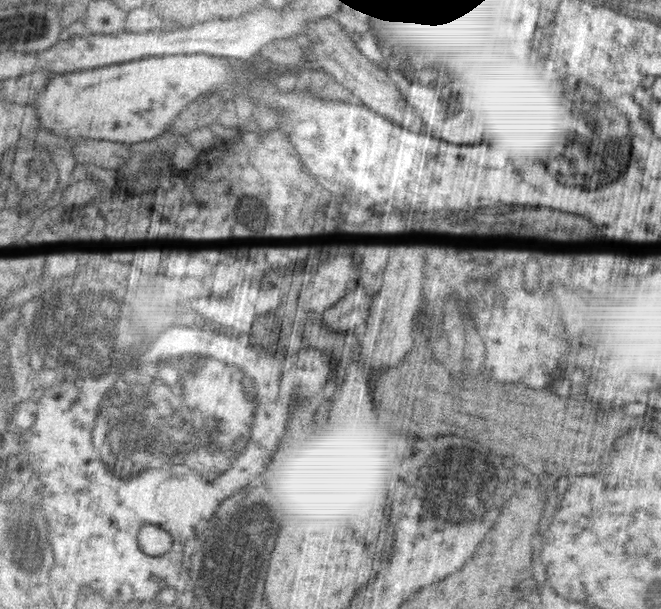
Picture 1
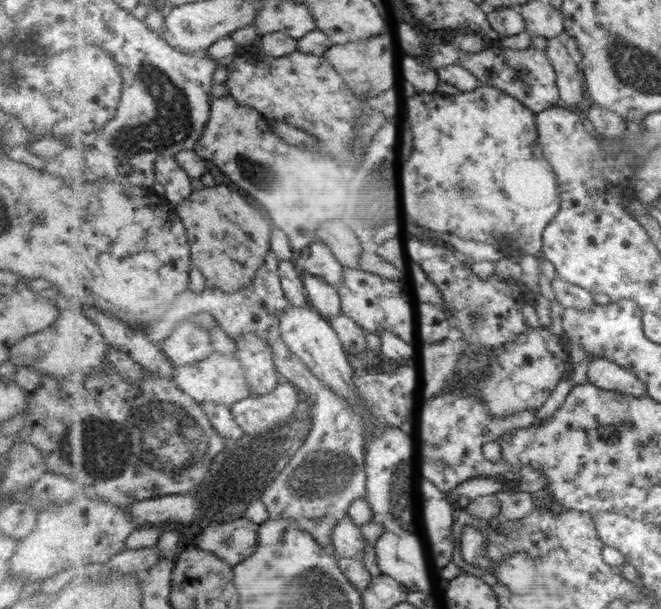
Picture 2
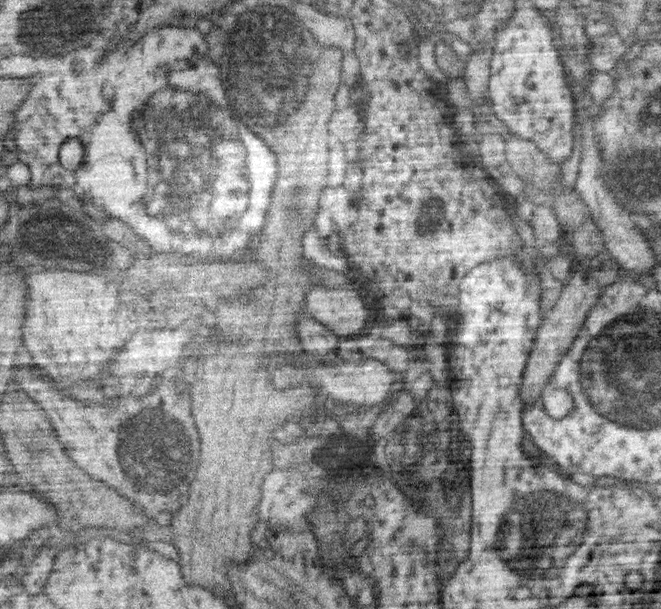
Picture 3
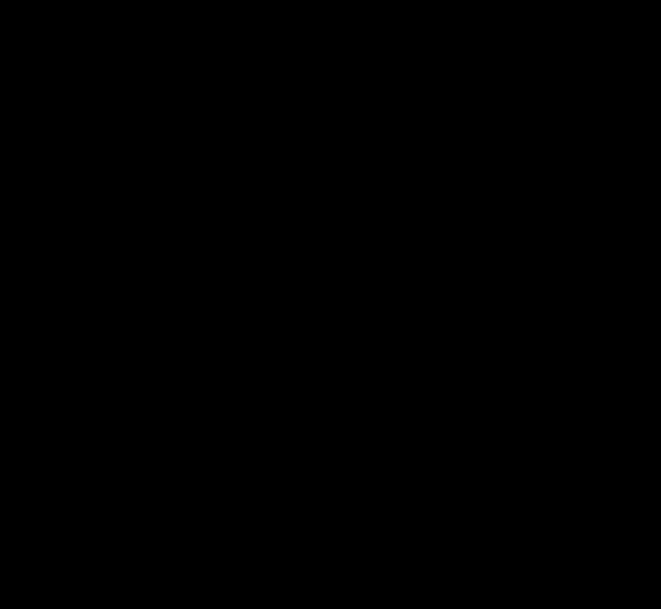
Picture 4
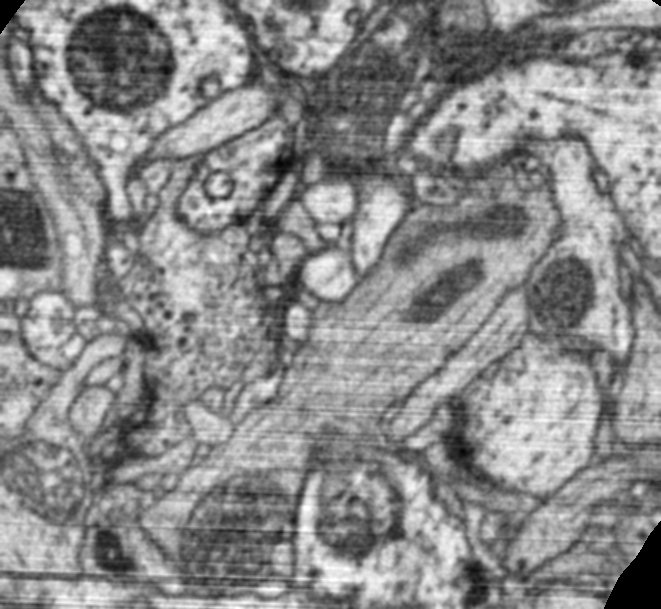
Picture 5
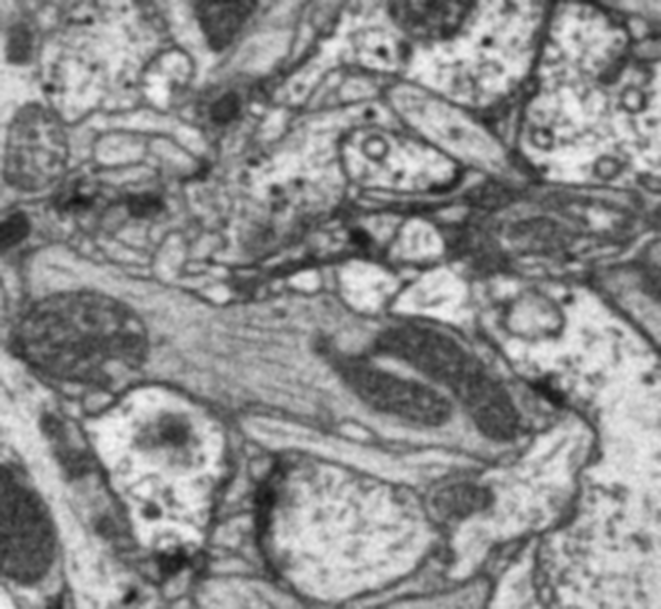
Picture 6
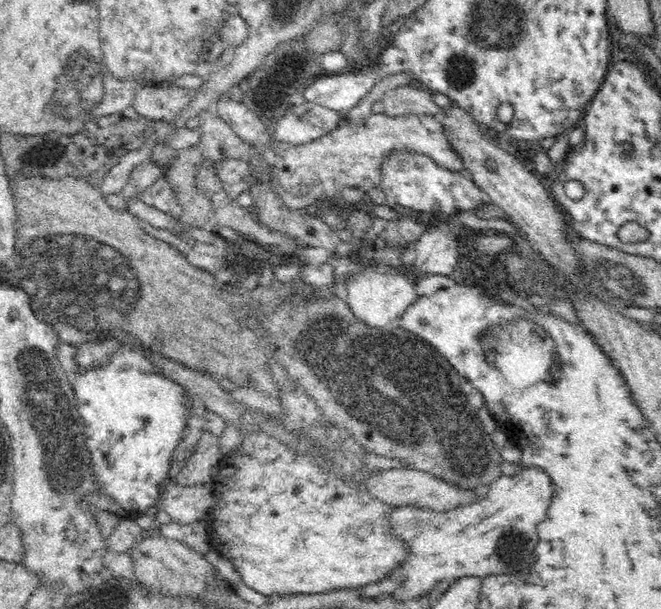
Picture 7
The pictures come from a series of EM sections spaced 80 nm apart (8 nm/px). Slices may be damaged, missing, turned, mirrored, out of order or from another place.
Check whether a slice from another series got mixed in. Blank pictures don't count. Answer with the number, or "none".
2

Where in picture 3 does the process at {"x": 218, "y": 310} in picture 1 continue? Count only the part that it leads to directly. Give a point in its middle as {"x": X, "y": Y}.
{"x": 315, "y": 250}

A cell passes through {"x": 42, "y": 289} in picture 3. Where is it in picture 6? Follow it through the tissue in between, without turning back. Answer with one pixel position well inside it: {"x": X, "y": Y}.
{"x": 333, "y": 534}

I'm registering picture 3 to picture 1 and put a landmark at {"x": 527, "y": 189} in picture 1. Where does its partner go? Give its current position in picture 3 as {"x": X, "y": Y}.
{"x": 487, "y": 486}

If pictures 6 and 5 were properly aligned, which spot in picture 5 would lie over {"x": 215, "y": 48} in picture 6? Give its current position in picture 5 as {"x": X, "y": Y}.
{"x": 51, "y": 270}

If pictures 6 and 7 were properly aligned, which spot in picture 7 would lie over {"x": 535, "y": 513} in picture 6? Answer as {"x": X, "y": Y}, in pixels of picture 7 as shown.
{"x": 484, "y": 553}

